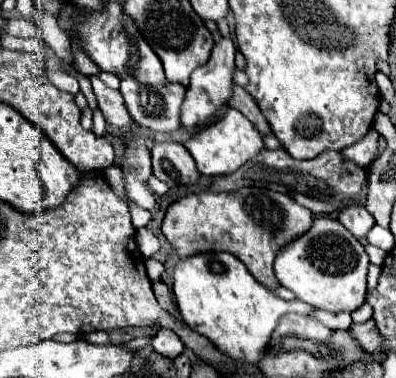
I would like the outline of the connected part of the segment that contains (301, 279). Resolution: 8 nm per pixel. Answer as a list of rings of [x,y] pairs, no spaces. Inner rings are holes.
[[[320,216],[320,218],[314,218],[314,224],[306,234],[288,242],[278,252],[274,262],[274,272],[278,282],[284,288],[292,290],[298,300],[320,308],[314,314],[316,320],[324,322],[324,326],[332,330],[338,330],[338,328],[346,330],[352,324],[352,316],[350,316],[352,310],[364,304],[368,264],[370,260],[364,246],[338,220]],[[328,254],[334,254],[334,256],[328,260]],[[340,310],[350,310],[350,312],[340,312]]]

